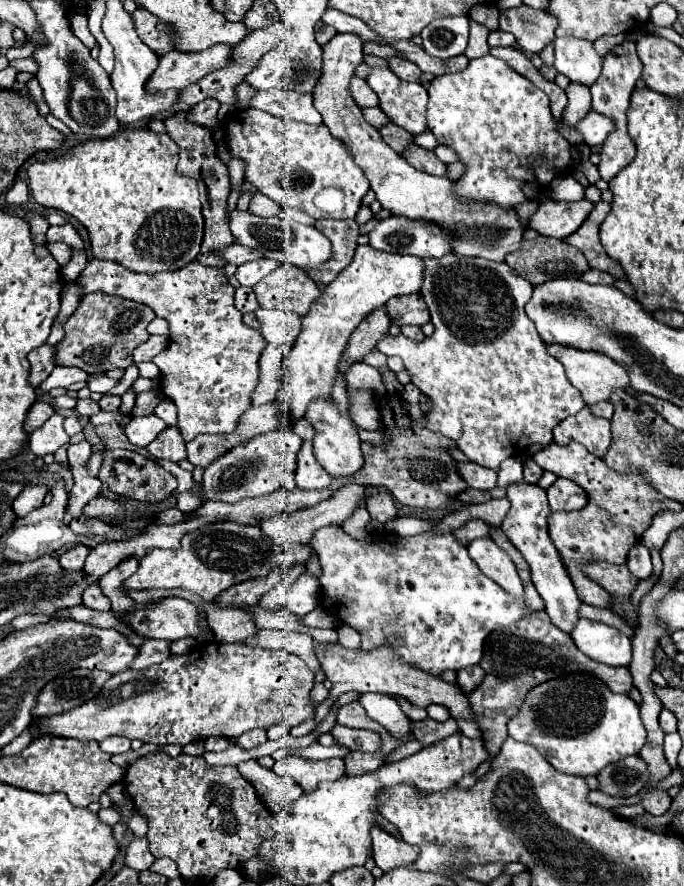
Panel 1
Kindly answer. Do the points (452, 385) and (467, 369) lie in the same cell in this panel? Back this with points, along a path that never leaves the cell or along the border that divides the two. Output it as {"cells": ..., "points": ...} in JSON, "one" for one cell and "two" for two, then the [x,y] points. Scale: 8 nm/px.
{"cells":"one","points":[[450,372]]}

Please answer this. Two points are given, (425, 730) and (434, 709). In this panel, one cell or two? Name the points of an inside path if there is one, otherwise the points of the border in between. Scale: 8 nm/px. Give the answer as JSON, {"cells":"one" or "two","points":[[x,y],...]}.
{"cells":"two","points":[[428,717],[432,718],[433,720],[436,720],[437,722],[445,722],[445,720],[452,719]]}

